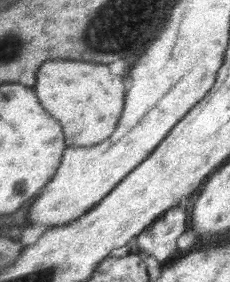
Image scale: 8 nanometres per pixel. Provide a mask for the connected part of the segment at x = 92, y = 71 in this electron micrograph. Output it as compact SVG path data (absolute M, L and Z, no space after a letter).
M47 61L47 65L43 65L43 73L39 73L39 85L33 89L39 89L38 101L47 105L47 111L63 125L66 147L91 147L105 141L115 131L124 110L125 85L119 77L115 83L107 65L89 61Z

